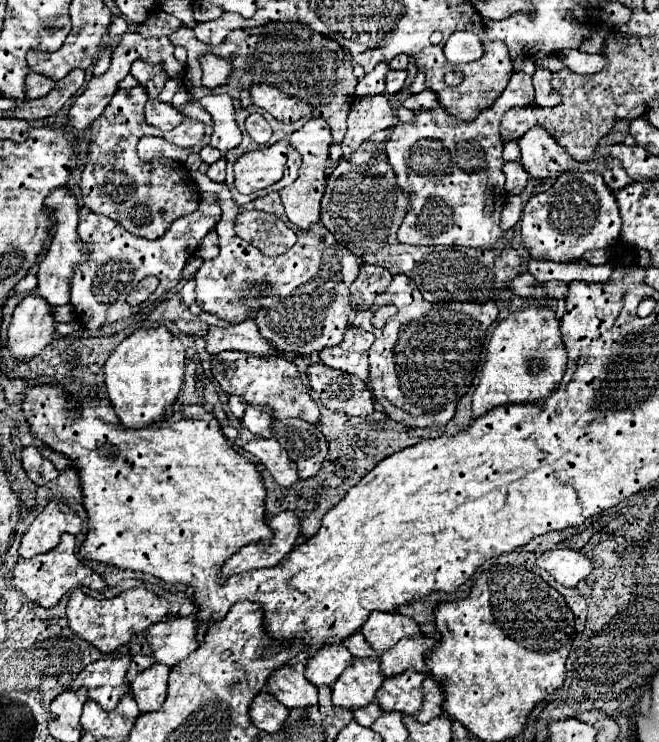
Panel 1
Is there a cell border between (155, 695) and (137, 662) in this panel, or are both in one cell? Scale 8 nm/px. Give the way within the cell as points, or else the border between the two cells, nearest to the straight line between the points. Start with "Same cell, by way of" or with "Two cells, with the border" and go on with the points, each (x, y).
Two cells, with the border (129, 683), (132, 683), (138, 674), (141, 674), (146, 668), (155, 663)

